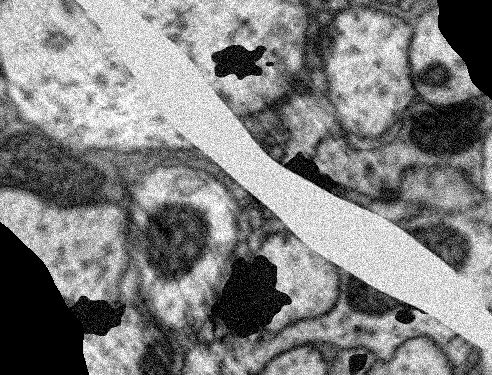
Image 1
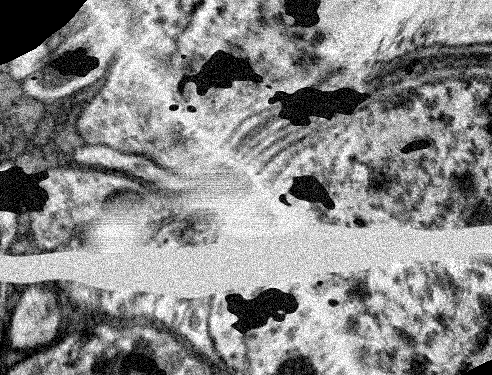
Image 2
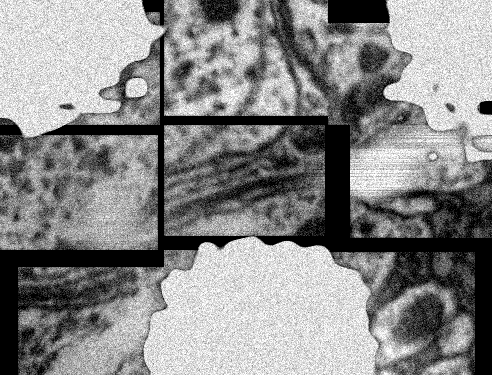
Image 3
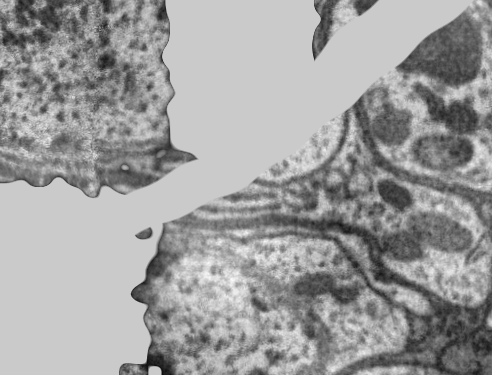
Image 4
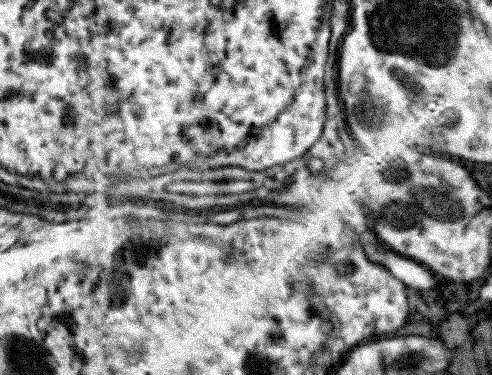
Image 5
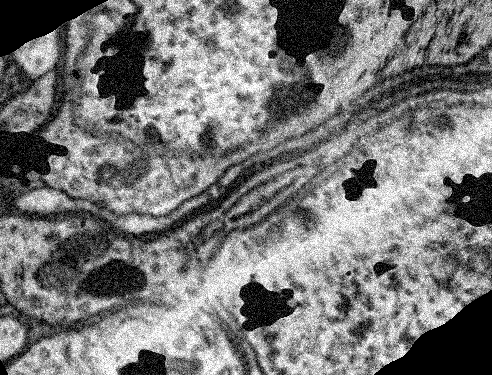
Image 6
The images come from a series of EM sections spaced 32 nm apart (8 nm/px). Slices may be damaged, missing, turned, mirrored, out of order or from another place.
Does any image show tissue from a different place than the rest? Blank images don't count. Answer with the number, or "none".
1

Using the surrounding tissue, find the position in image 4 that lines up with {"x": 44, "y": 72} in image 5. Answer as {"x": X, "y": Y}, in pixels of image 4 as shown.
{"x": 42, "y": 51}

